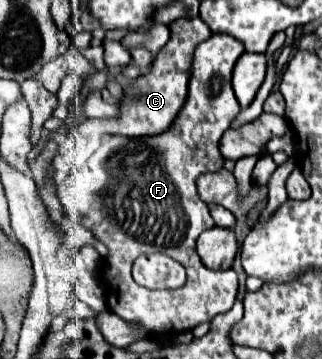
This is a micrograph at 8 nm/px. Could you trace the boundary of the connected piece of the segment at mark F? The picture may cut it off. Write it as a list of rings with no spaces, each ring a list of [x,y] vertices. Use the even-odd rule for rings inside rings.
[[[214,34],[208,40],[200,42],[194,50],[192,74],[188,82],[188,100],[184,102],[180,116],[176,116],[176,124],[172,124],[168,132],[148,136],[148,138],[132,140],[126,136],[104,136],[98,154],[94,154],[88,160],[86,168],[72,172],[56,190],[58,200],[68,216],[68,222],[88,228],[108,248],[108,256],[106,256],[108,272],[106,272],[106,264],[100,270],[100,282],[106,292],[108,310],[126,322],[138,324],[148,334],[168,334],[168,332],[176,334],[176,332],[192,330],[200,322],[208,322],[216,314],[228,312],[236,300],[236,290],[238,290],[236,272],[208,270],[204,268],[196,252],[196,238],[204,230],[214,226],[214,220],[208,212],[206,202],[202,202],[198,196],[196,178],[206,172],[218,172],[224,164],[224,158],[220,156],[220,150],[218,150],[218,142],[240,112],[240,104],[230,84],[232,68],[240,58],[240,54],[244,54],[244,46],[232,36]],[[144,252],[164,252],[170,258],[182,262],[188,276],[186,284],[176,290],[148,290],[138,286],[132,280],[130,270],[134,260]]]

